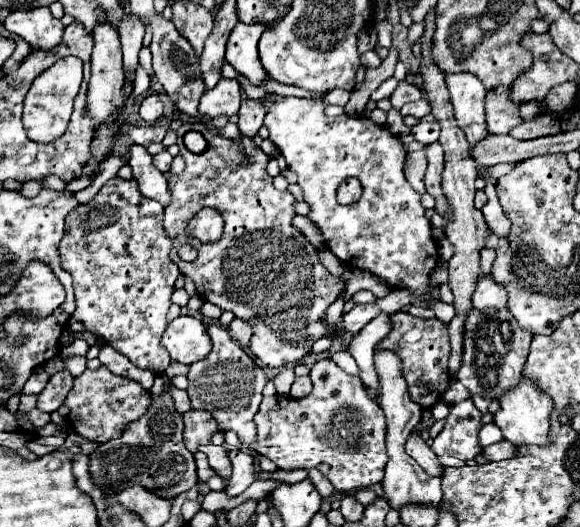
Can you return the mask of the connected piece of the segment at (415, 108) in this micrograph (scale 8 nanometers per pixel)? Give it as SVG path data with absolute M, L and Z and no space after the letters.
M421 98L421 100L417 100L417 102L411 102L411 104L405 104L403 108L401 108L401 114L403 116L415 116L415 118L423 118L423 116L427 116L431 112L431 108L429 108L429 102L425 100L425 98Z

